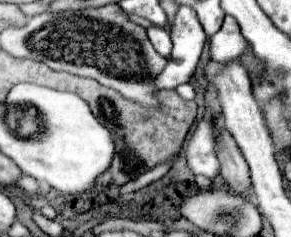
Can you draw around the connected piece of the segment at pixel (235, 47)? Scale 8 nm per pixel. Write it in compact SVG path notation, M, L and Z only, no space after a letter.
M225 16L222 28L210 36L210 58L216 62L228 62L238 58L246 48L240 26L232 16Z

